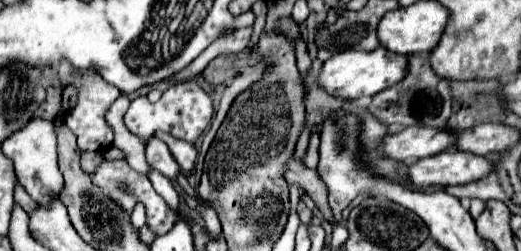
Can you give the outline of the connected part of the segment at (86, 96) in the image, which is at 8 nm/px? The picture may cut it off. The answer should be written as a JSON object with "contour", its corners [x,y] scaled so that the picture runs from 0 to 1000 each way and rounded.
{"contour":[[[127,243],[115,251],[115,299],[119,299],[119,315],[123,315],[127,331],[142,339],[142,347],[154,363],[146,426],[134,434],[134,442],[127,450],[127,474],[123,474],[127,498],[131,498],[131,514],[134,514],[134,522],[146,538],[146,554],[150,554],[150,594],[157,594],[157,602],[180,602],[180,594],[207,586],[207,570],[215,570],[215,522],[211,522],[211,506],[200,490],[200,450],[203,450],[207,426],[230,386],[230,363],[226,363],[219,339],[203,331],[184,283],[165,283],[165,291],[142,283]]]}

